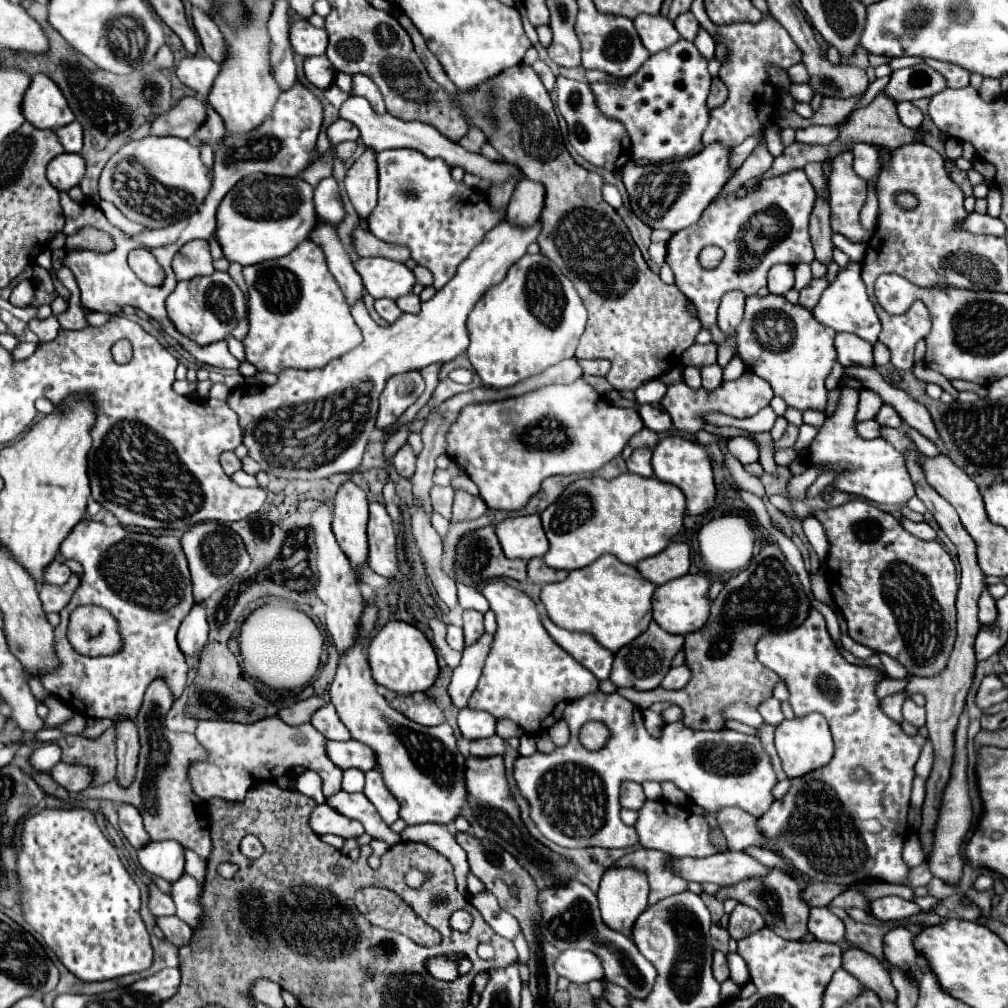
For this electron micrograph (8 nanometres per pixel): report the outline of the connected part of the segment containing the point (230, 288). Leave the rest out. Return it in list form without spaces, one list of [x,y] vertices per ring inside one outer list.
[[[214,272],[196,278],[198,282],[178,282],[174,292],[166,298],[166,310],[176,330],[198,344],[212,344],[230,336],[230,330],[246,314],[246,300],[242,290],[234,284],[228,272]]]

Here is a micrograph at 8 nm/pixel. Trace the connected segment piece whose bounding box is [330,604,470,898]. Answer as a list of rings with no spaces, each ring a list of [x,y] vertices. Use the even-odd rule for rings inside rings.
[[[366,604],[366,610],[362,614],[362,620],[360,620],[360,636],[356,640],[356,644],[342,654],[340,658],[340,664],[338,664],[338,672],[336,672],[336,678],[330,686],[330,700],[332,704],[336,706],[336,712],[340,716],[340,720],[346,724],[346,728],[350,730],[352,738],[362,742],[362,744],[368,744],[374,754],[376,754],[376,764],[380,768],[380,774],[384,778],[384,783],[388,790],[392,793],[394,798],[400,802],[400,818],[406,820],[408,824],[418,824],[418,826],[408,826],[400,836],[402,840],[410,840],[410,842],[422,842],[426,846],[432,846],[434,850],[438,850],[440,854],[444,854],[450,864],[454,866],[454,872],[456,872],[456,880],[458,880],[458,890],[468,898],[468,890],[466,890],[466,872],[470,870],[468,868],[468,862],[466,862],[466,852],[458,846],[458,842],[454,840],[454,834],[452,834],[452,828],[450,826],[438,826],[438,824],[452,824],[454,818],[460,814],[460,808],[462,804],[466,802],[466,786],[464,786],[464,756],[460,754],[458,750],[458,744],[456,744],[456,738],[452,734],[452,728],[450,724],[440,724],[440,726],[434,726],[434,728],[428,728],[428,726],[420,726],[416,722],[410,722],[404,714],[400,714],[398,710],[394,710],[386,700],[384,696],[378,694],[378,684],[374,682],[372,674],[370,674],[370,668],[368,668],[368,660],[366,660],[366,654],[362,650],[362,640],[372,632],[374,628],[374,622],[376,622],[376,608]]]

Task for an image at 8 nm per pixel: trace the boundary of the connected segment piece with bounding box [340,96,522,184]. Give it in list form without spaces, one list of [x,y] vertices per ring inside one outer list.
[[[350,96],[342,108],[340,108],[340,118],[346,118],[350,120],[352,124],[356,124],[356,128],[360,130],[360,136],[364,140],[364,144],[376,152],[380,150],[390,150],[390,148],[414,148],[422,154],[426,154],[428,158],[442,158],[446,160],[450,166],[464,166],[466,172],[472,172],[472,174],[478,174],[486,180],[490,180],[492,184],[502,184],[506,178],[510,176],[516,176],[520,178],[520,170],[516,166],[510,166],[510,164],[500,164],[500,162],[492,162],[480,154],[472,154],[468,150],[462,150],[462,146],[458,146],[456,142],[444,138],[434,126],[428,126],[428,124],[422,124],[422,122],[402,122],[390,114],[376,114],[372,110],[372,106],[366,102],[366,98],[360,98],[360,96]]]

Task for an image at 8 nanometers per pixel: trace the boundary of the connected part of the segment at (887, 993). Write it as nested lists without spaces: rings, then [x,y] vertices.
[[[846,948],[842,952],[842,968],[858,978],[866,988],[874,990],[880,1000],[894,1002],[894,986],[890,982],[890,972],[868,952],[860,948]]]

